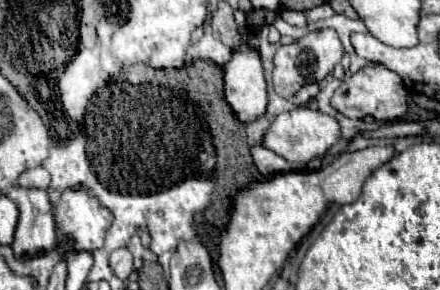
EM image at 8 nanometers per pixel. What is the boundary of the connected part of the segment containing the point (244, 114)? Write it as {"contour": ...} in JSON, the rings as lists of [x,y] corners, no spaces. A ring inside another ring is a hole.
{"contour":[[[241,42],[231,60],[223,66],[223,80],[225,100],[241,122],[255,120],[265,112],[267,92],[257,48],[249,42]]]}

